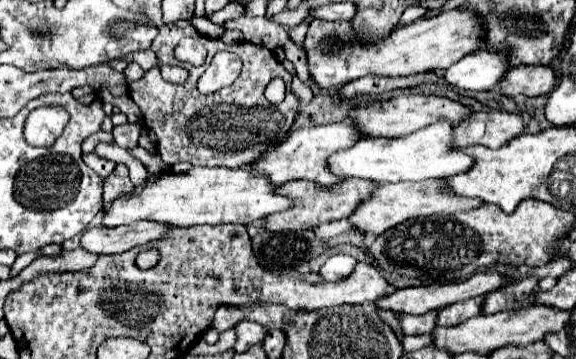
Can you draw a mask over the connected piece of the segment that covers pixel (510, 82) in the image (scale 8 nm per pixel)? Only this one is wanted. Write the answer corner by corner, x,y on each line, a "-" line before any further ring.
546,65
512,67
500,81
500,91
508,97
538,97
550,93
552,87
556,87
556,71

